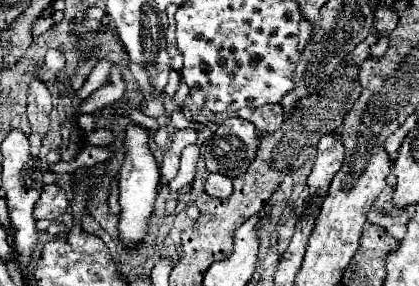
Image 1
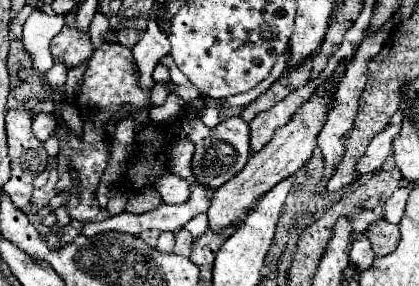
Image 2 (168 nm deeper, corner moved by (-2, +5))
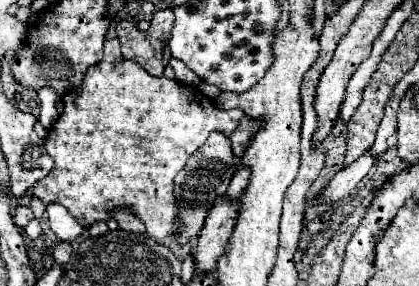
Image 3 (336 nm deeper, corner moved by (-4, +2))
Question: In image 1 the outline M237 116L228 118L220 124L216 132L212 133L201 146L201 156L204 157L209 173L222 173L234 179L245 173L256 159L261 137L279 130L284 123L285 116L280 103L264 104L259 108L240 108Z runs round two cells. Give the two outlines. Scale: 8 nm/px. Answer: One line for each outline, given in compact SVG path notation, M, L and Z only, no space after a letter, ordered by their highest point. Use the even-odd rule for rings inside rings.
M280 103L264 104L264 106L259 106L259 108L240 108L237 114L238 117L253 122L261 137L272 133L272 131L279 130L285 121L283 108Z
M238 116L224 120L201 146L201 156L206 160L208 172L226 174L232 179L245 173L256 159L260 139L260 132L257 132L253 122Z

